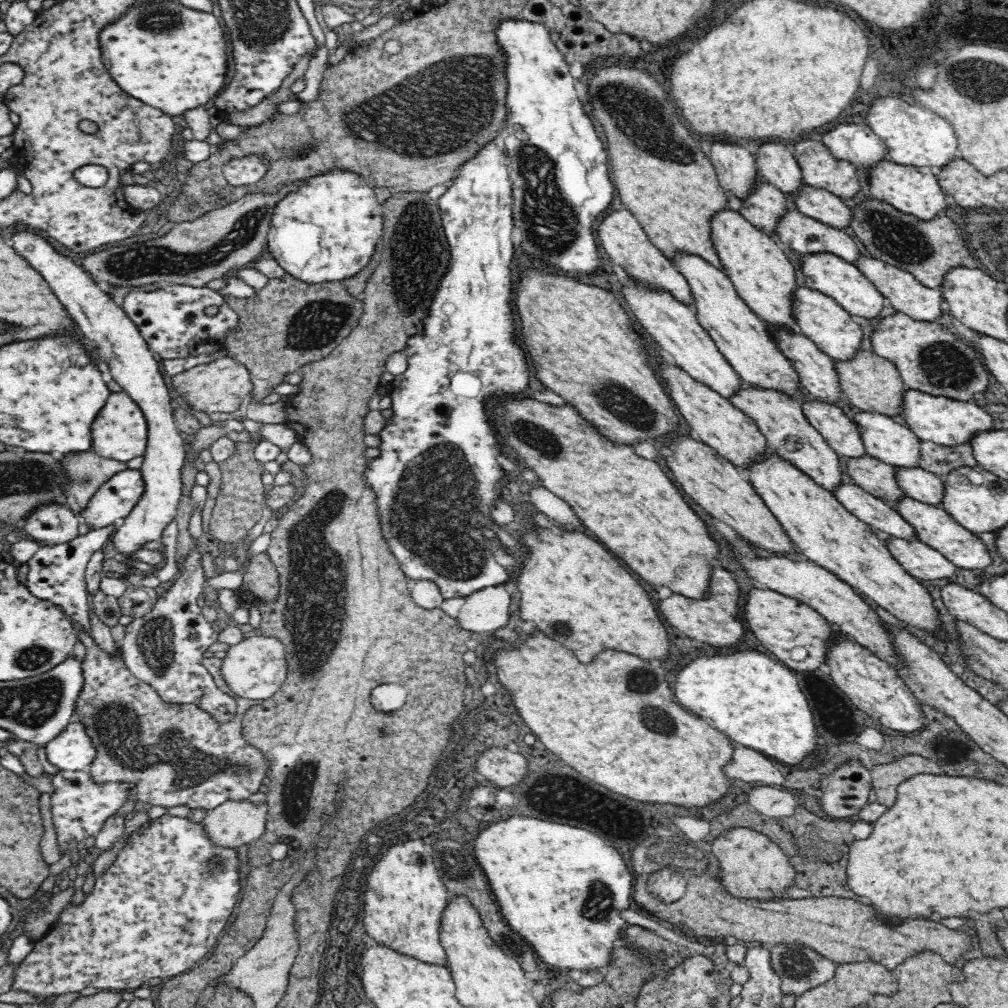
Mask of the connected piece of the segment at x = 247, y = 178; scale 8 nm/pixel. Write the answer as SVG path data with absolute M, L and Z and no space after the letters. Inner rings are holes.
M250 154L242 158L232 158L222 166L223 175L232 186L248 186L260 182L266 174L267 162L265 156Z

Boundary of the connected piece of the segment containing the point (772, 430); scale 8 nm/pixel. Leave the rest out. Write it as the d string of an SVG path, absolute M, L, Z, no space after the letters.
M744 384L739 391L736 391L729 398L729 401L754 420L759 431L766 437L767 446L770 450L810 476L815 484L832 494L840 484L843 484L842 470L838 463L839 454L824 440L821 433L807 421L800 400L794 399L782 391Z

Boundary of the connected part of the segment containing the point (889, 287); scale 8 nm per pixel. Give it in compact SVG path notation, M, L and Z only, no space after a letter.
M860 255L855 264L860 273L864 275L882 293L884 298L888 298L897 311L903 312L908 316L919 321L934 321L942 314L943 295L940 289L928 288L920 284L910 272L905 272L900 268L895 268L882 260L874 257Z

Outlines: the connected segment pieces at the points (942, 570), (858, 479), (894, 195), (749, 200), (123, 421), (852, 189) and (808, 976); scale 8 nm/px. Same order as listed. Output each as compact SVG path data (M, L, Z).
M891 536L885 545L890 554L916 579L948 578L960 569L941 552L920 540L904 540Z
M868 454L848 457L846 464L848 476L854 480L854 485L872 496L890 504L906 497L898 487L897 472L891 464L886 464Z
M884 159L870 167L867 175L872 197L894 206L900 212L928 222L938 215L943 215L948 209L946 194L938 184L935 171L930 167L911 167Z
M758 176L758 181L753 184L749 194L750 196L743 200L739 214L777 241L776 228L782 216L788 212L784 192Z
M114 392L92 424L92 448L98 456L128 462L143 456L147 447L148 425L140 407L126 392Z
M802 138L794 142L794 158L800 165L802 180L841 199L852 199L860 190L856 166L836 159L820 141Z
M767 943L764 947L770 951L772 968L780 978L783 994L799 997L836 976L838 964L806 945Z

